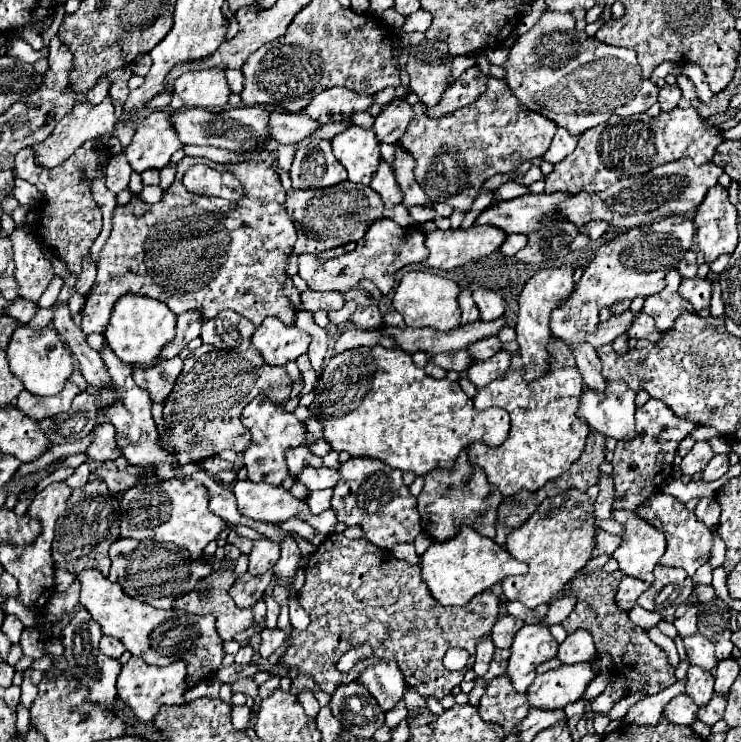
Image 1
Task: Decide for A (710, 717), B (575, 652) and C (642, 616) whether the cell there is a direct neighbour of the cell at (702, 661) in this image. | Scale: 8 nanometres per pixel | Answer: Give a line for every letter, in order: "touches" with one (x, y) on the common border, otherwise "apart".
A: apart
B: apart
C: apart

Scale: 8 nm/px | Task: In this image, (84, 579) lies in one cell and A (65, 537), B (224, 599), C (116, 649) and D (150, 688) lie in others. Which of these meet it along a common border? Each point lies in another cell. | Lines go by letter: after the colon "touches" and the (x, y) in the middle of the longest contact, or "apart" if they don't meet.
A: touches (96, 569)
B: touches (202, 615)
C: touches (117, 638)
D: touches (153, 664)

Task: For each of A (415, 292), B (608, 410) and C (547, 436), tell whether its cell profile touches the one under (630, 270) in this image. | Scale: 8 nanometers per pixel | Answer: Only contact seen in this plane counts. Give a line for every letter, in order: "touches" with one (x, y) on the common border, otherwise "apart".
A: apart
B: touches (595, 389)
C: touches (573, 356)

